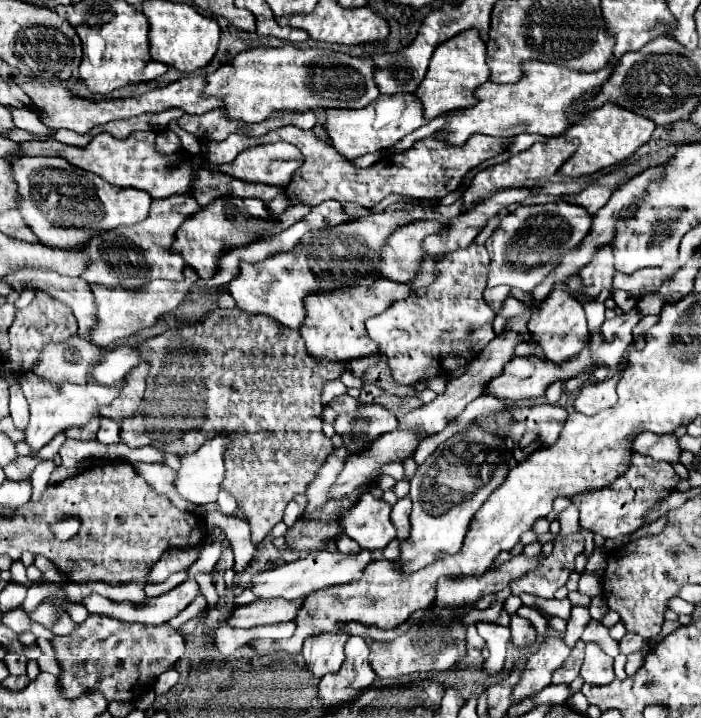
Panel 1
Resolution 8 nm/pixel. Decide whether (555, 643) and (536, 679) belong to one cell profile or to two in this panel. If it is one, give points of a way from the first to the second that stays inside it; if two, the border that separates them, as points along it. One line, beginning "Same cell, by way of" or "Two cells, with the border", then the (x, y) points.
Same cell, by way of (540, 665)

